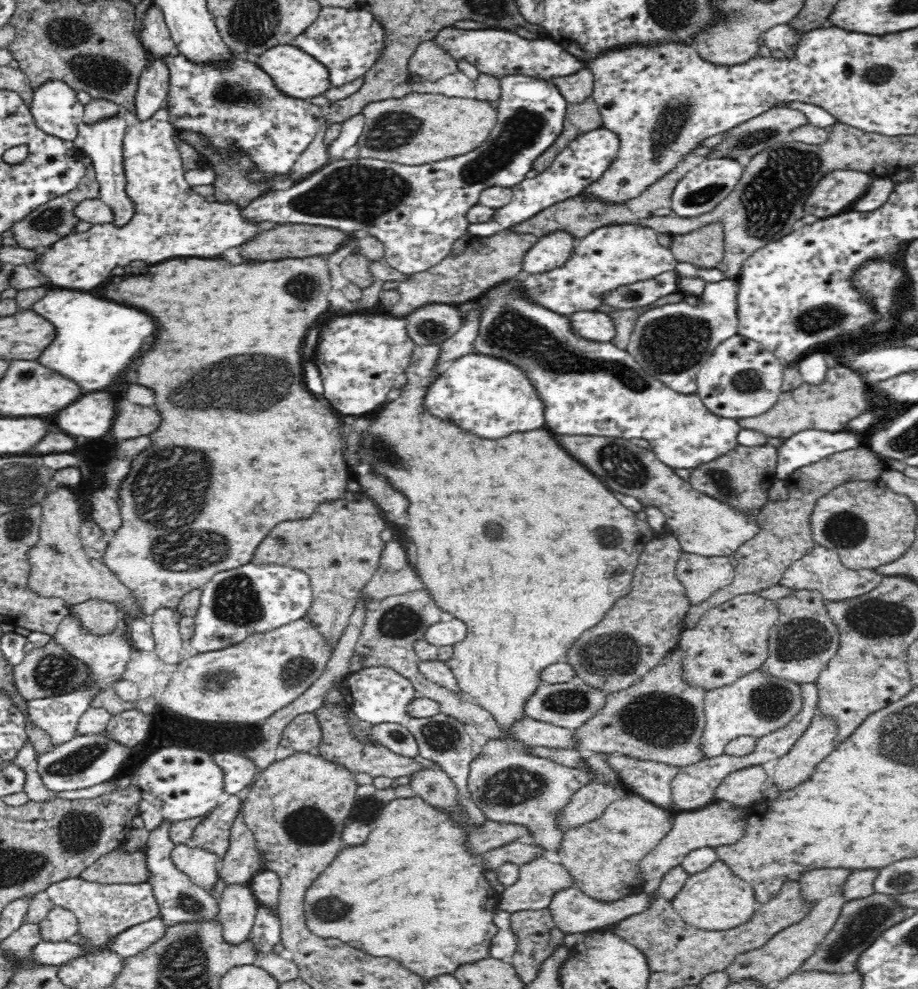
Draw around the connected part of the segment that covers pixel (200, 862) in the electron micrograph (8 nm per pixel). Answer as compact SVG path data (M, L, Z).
M175 844L171 859L178 870L187 874L194 884L210 892L220 881L219 862L221 858L201 846Z

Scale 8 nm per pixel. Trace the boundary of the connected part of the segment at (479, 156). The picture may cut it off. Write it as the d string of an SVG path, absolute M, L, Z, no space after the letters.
M516 74L504 75L499 81L501 95L497 104L497 125L490 136L472 152L418 166L362 157L338 159L302 177L286 190L268 190L246 207L244 217L248 221L270 224L292 223L339 228L350 234L362 230L381 242L385 249L386 263L408 275L442 264L442 260L450 256L454 241L468 234L471 224L468 212L470 207L479 204L483 190L492 186L512 189L522 183L526 173L533 169L534 161L556 142L564 128L568 102L550 80Z

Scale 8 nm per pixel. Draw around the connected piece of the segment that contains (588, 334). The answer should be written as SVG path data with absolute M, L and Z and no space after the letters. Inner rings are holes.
M580 311L571 315L572 329L576 335L597 340L598 342L611 342L614 338L614 324L607 313L593 311Z

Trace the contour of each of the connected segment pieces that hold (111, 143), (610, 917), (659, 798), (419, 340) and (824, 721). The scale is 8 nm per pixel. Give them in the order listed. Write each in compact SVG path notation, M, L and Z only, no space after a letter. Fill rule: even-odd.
M118 112L112 118L102 118L102 120L92 122L92 124L80 123L77 137L73 140L73 143L84 155L91 159L90 168L95 171L95 177L100 183L100 199L102 203L112 207L114 212L112 224L118 228L126 226L136 214L136 205L126 193L127 178L124 170L123 138L127 126L123 114Z
M578 888L561 890L554 895L549 909L553 916L553 921L560 930L566 933L586 933L594 930L609 929L617 922L628 918L629 916L644 912L660 895L656 893L646 893L644 891L638 894L632 894L620 900L612 902L600 902L591 896L584 894Z
M620 754L607 755L604 761L617 772L628 790L659 808L678 812L672 801L671 782L680 767Z
M427 304L408 318L408 332L416 345L441 345L464 324L464 315L451 304Z
M814 715L810 728L786 753L778 759L773 776L777 790L792 790L814 774L816 768L835 748L837 727L832 719Z

